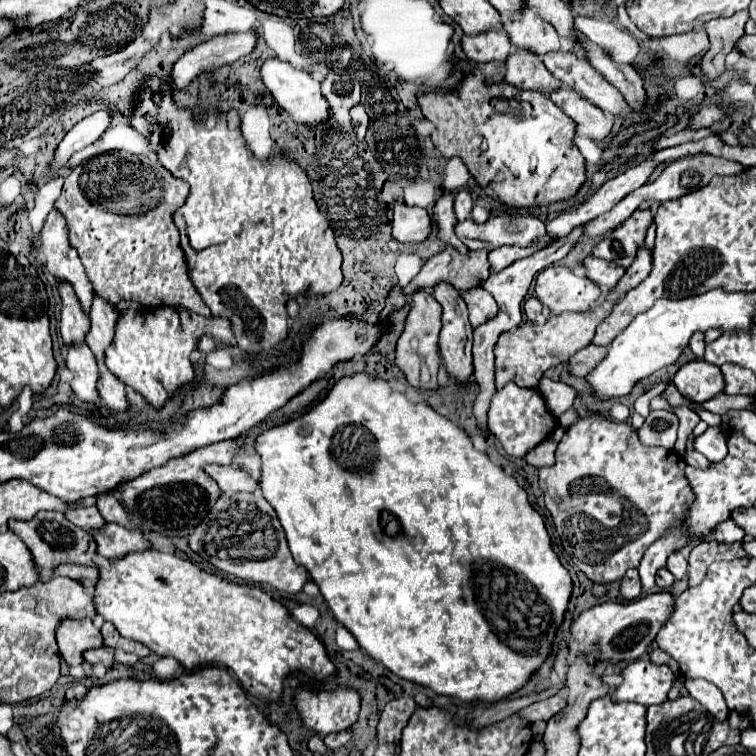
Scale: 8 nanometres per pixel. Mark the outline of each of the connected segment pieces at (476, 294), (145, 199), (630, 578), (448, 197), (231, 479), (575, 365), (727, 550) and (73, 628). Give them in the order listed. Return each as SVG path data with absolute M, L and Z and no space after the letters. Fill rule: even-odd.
M480 285L472 287L472 289L464 289L460 291L464 303L468 305L468 313L470 313L470 323L475 329L478 325L482 325L495 316L498 312L498 306L490 293L486 293Z
M118 153L90 155L64 179L64 187L54 203L54 209L58 209L66 219L70 245L78 251L86 267L86 275L94 285L94 293L102 295L102 299L106 299L106 303L110 303L118 311L134 309L138 313L148 313L154 307L166 305L172 309L186 309L190 313L210 317L210 309L188 277L184 253L178 243L178 229L172 221L174 211L184 205L186 195L188 183L170 175L170 171L166 171L166 167L162 167L158 161L128 161ZM104 155L108 157L108 161L110 157L114 157L114 161L118 163L118 171L116 163L102 161Z
M636 569L626 571L626 575L620 581L620 593L628 601L636 599L642 593L642 585L640 585L640 577L638 577L638 571Z
M452 193L442 195L436 201L436 205L432 207L432 219L434 219L436 227L438 227L438 239L442 243L458 249L458 253L466 255L468 253L468 247L464 243L458 243L458 237L454 235L454 223L458 223L458 221L456 221L452 203L454 203L454 195Z
M206 465L204 471L214 477L214 481L220 485L220 489L224 493L238 493L238 491L252 493L258 487L258 483L242 469L222 467L222 465Z
M588 345L582 351L578 351L576 355L570 357L570 371L574 375L588 375L590 371L594 371L594 367L606 357L606 347L598 347L598 345Z
M704 541L692 549L692 555L688 559L688 585L698 585L706 569L716 561L732 561L738 557L746 557L740 543L718 543L718 541Z
M66 619L56 631L56 639L58 639L60 655L68 665L82 665L86 651L104 647L102 635L90 619L82 619L82 621Z

